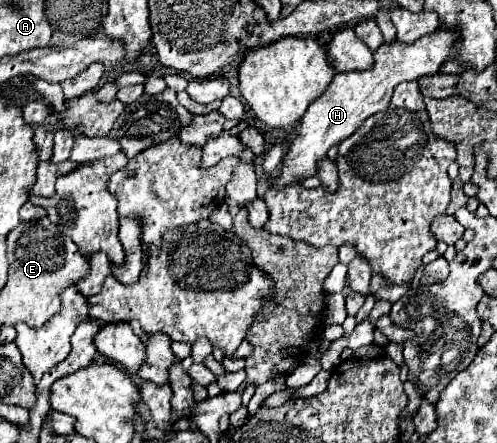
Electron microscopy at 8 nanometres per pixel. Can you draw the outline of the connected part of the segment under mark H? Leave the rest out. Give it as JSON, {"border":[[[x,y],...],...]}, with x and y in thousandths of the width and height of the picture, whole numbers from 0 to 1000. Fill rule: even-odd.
{"border":[[[881,65],[825,102],[813,102],[805,93],[773,97],[753,115],[753,147],[744,156],[680,165],[676,178],[668,178],[668,196],[660,196],[660,205],[652,205],[652,214],[644,214],[644,223],[636,223],[612,255],[612,269],[600,282],[600,309],[571,354],[555,418],[575,422],[592,409],[636,395],[636,363],[648,359],[668,327],[680,327],[696,309],[704,309],[744,260],[781,246],[789,205],[801,187],[837,183],[841,174],[881,165],[885,147],[905,129],[918,88],[926,88],[918,70]]]}

